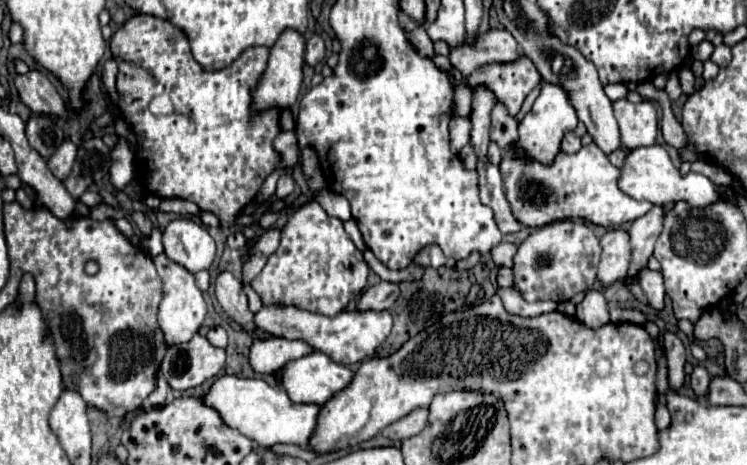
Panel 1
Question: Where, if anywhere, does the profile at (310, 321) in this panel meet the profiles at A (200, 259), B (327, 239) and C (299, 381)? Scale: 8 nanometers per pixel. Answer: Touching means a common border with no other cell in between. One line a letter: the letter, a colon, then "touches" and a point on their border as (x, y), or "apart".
A: apart
B: touches (307, 309)
C: touches (333, 359)

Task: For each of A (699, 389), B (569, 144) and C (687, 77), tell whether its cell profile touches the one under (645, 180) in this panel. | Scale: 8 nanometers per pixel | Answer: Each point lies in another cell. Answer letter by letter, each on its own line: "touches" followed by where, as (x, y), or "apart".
A: apart
B: apart
C: apart

